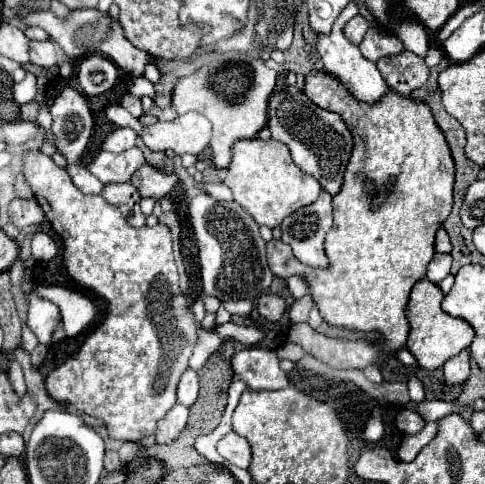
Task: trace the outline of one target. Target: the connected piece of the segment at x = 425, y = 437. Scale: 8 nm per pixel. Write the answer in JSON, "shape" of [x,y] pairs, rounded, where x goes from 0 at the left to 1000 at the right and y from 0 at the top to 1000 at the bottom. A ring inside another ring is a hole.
{"shape":[[[880,874],[864,895],[856,899],[839,899],[823,924],[823,948],[827,952],[852,952],[856,940],[901,899],[901,878],[893,874]]]}

